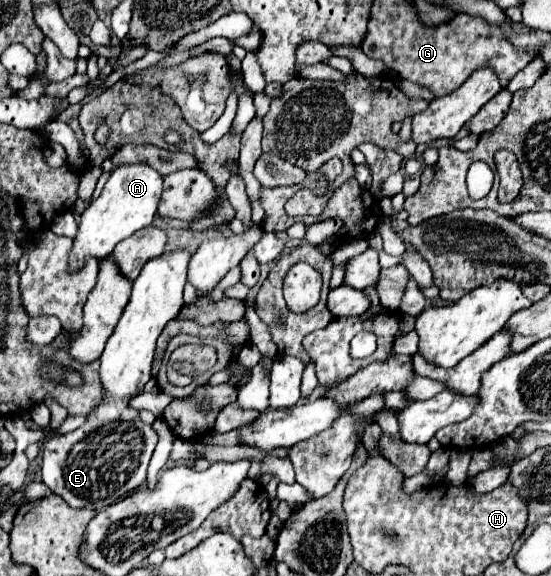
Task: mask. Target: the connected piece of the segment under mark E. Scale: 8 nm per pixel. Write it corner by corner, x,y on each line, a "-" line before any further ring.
174,249
152,257
142,267
134,281
132,297
100,357
100,379
106,391
104,401
88,415
88,421
80,429
66,435
50,435
44,443
42,481
56,495
64,497
70,507
100,511
146,483
146,469
158,435
152,425
138,419
138,411
130,409
128,401
150,379
156,339
184,305
182,289
186,285
188,261
188,249

